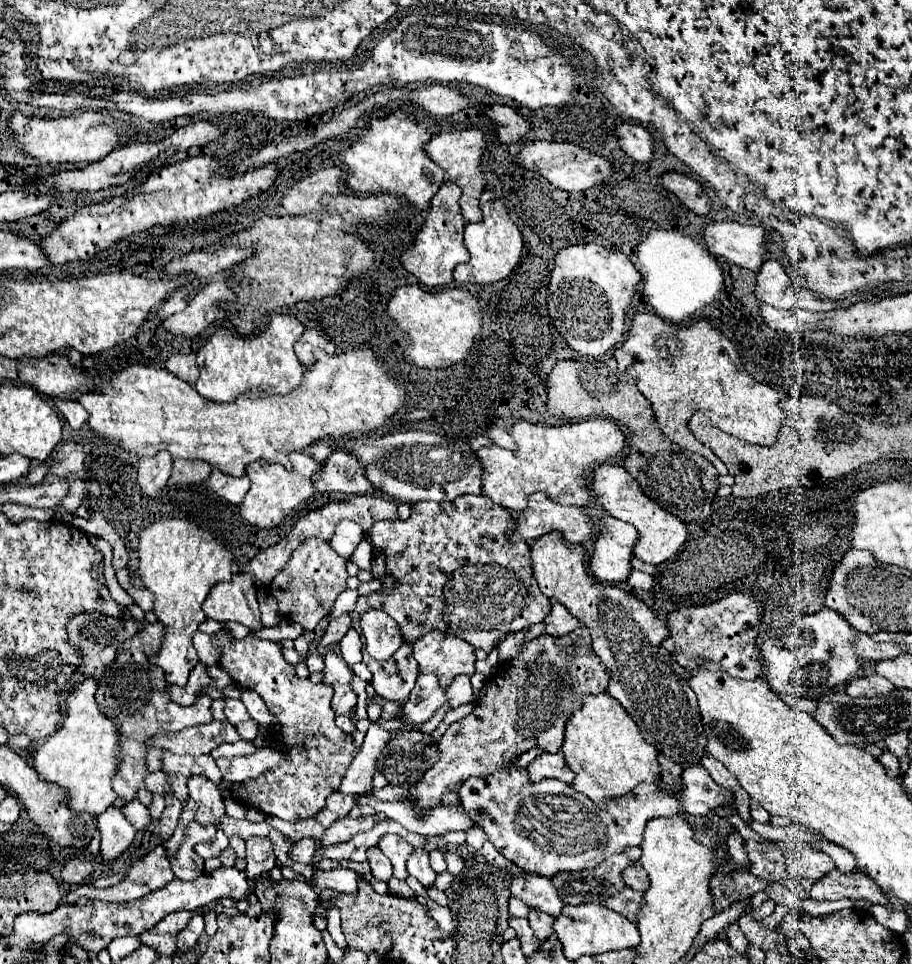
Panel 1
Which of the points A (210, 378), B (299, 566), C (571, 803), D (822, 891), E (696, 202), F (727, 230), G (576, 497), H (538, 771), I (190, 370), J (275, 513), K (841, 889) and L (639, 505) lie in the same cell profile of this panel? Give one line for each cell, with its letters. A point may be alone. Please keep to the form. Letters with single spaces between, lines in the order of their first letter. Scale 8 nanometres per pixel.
A
B
C
D K
E
F
G
H
I
J
L

